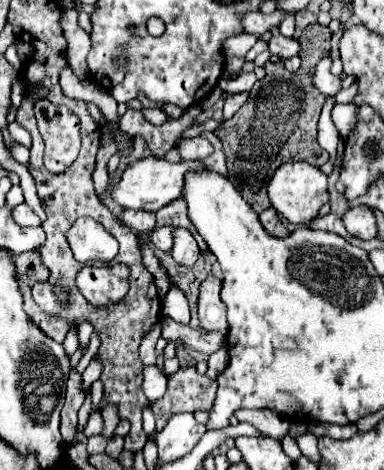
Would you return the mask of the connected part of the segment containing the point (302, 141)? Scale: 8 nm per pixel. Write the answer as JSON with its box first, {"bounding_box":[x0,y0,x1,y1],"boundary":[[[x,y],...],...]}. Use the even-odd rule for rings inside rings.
{"bounding_box":[214,23,332,213],"boundary":[[[320,23],[308,25],[300,35],[300,59],[302,65],[296,71],[296,77],[286,71],[286,75],[272,75],[272,65],[266,63],[266,77],[256,81],[250,99],[222,125],[214,131],[214,135],[222,141],[228,165],[228,179],[240,191],[240,195],[252,205],[256,213],[272,207],[266,191],[268,179],[274,171],[290,161],[306,161],[316,167],[322,167],[330,155],[316,141],[316,123],[326,103],[326,95],[322,95],[314,83],[314,69],[320,59],[328,57],[332,31]]]}

